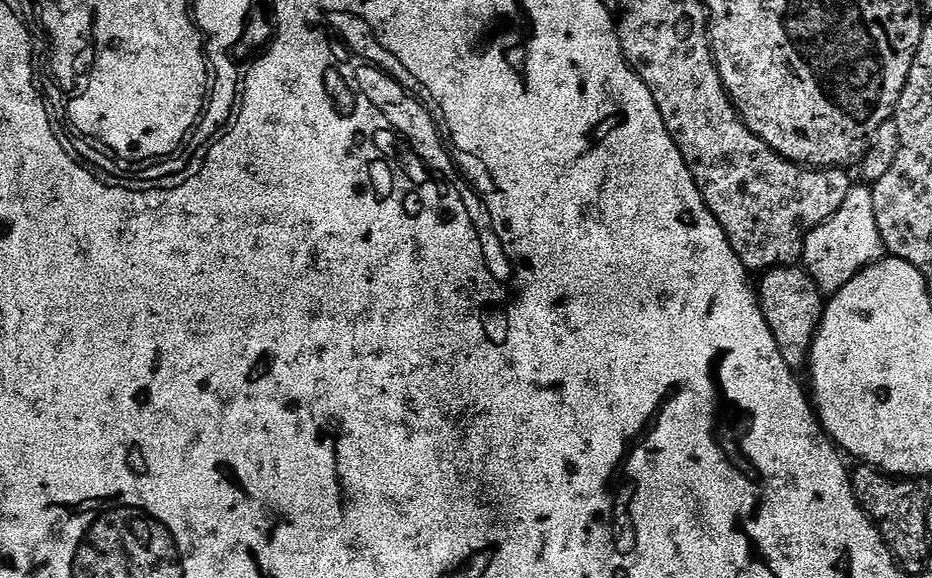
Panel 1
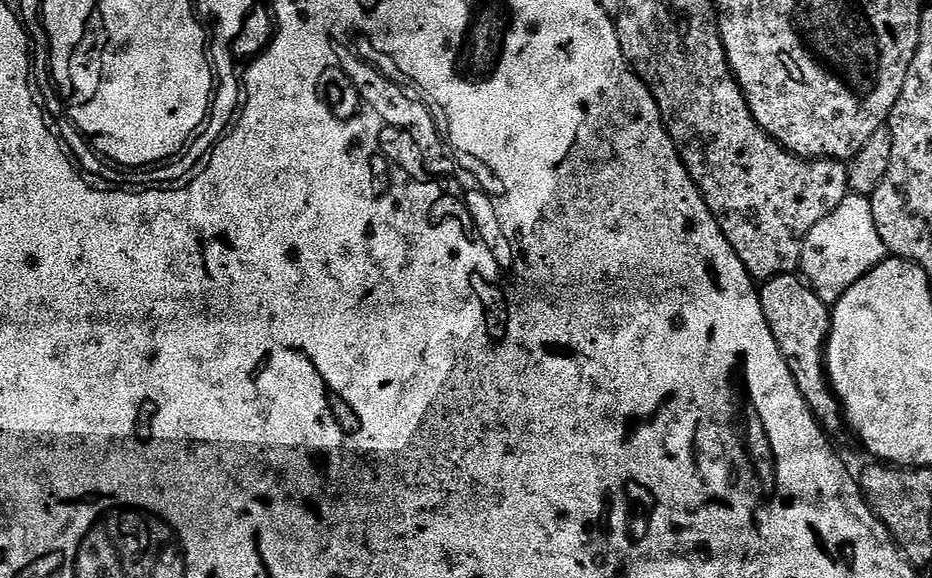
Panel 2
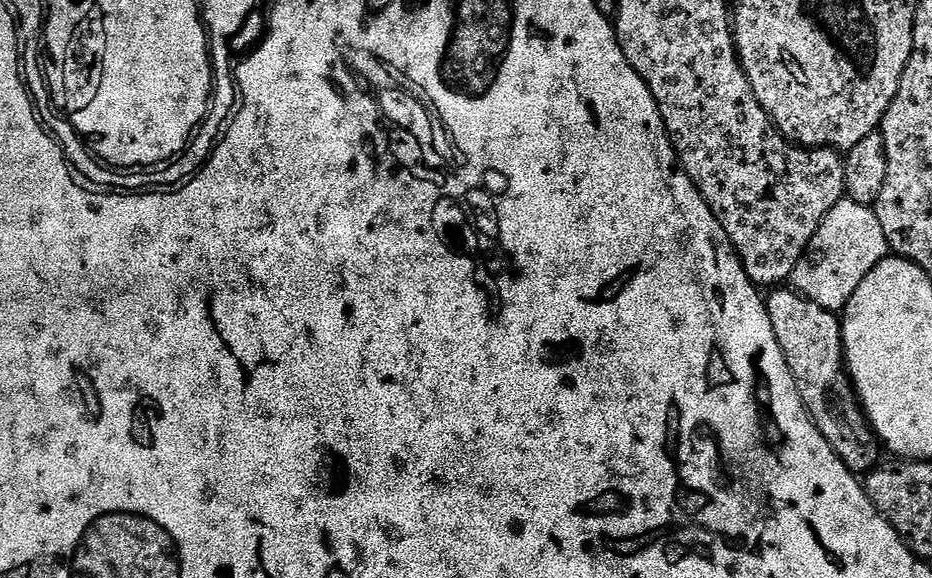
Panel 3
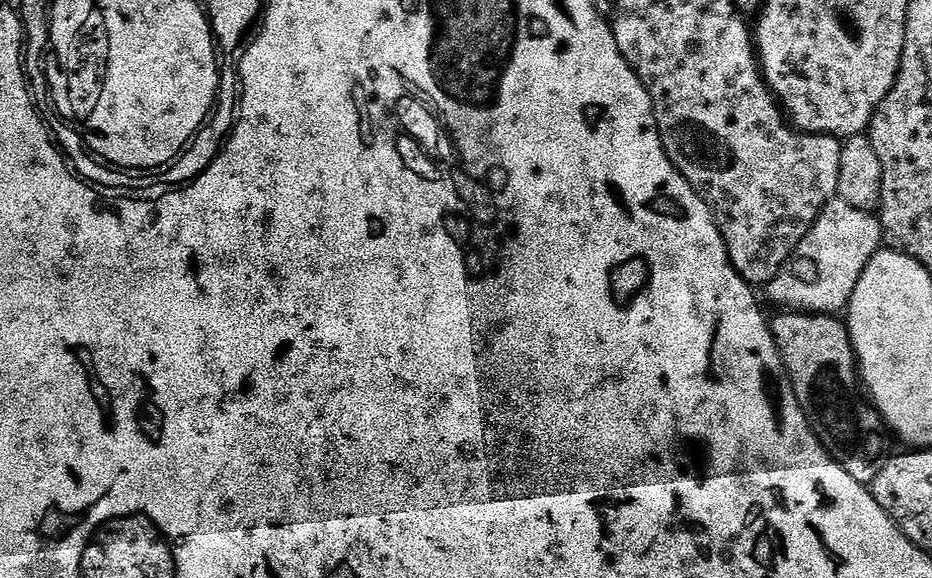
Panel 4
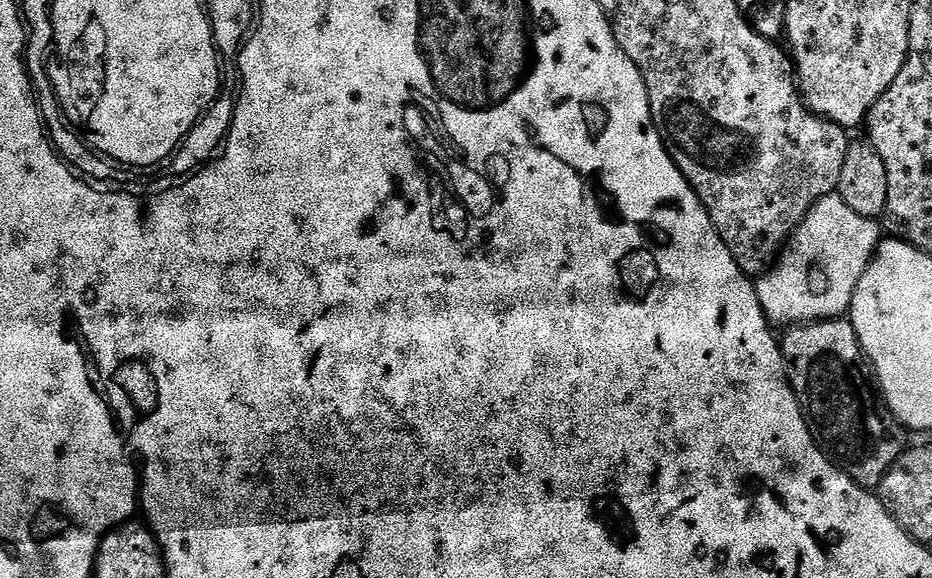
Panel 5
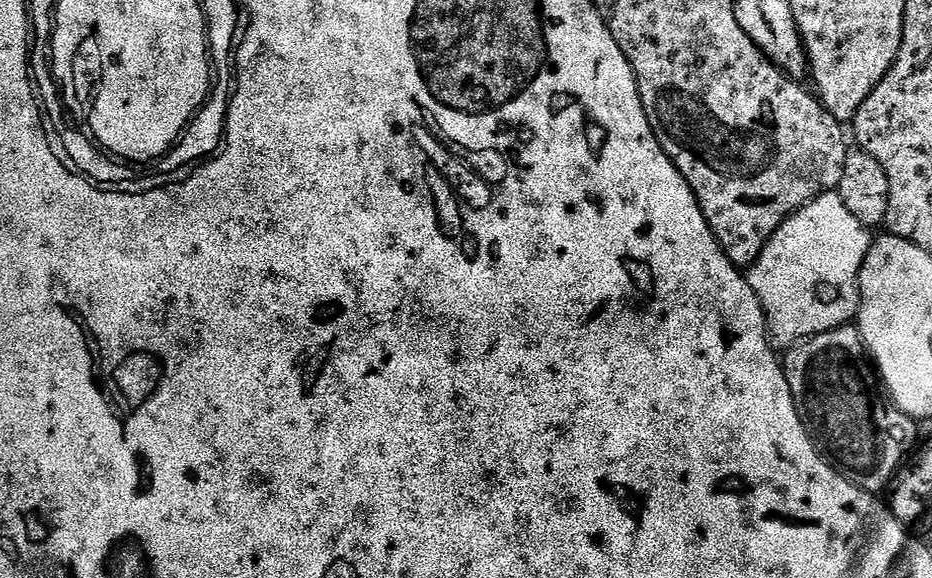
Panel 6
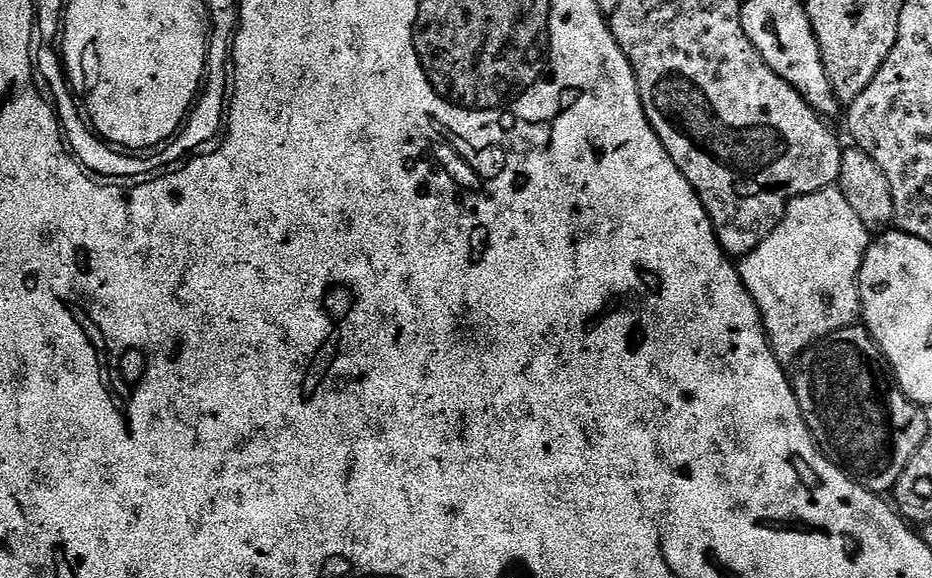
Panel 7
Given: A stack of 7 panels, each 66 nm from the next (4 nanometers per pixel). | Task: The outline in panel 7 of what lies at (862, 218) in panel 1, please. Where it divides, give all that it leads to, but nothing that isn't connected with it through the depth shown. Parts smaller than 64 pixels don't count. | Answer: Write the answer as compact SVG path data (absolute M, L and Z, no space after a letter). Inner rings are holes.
M833 186L791 200L774 234L770 234L762 246L739 261L740 280L754 298L768 343L781 362L795 361L806 349L825 340L832 332L853 327L857 323L862 312L860 267L869 243L870 233L866 226L862 226L862 218L854 214L839 187Z

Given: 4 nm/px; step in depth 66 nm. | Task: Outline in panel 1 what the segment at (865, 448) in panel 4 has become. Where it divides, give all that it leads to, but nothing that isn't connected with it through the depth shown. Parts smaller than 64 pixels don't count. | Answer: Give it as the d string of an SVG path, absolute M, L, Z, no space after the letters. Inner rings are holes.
M800 266L777 267L765 271L758 280L760 309L770 326L770 334L778 342L782 358L794 370L803 369L812 355L812 343L820 329L820 319L824 316L825 297L807 271Z

